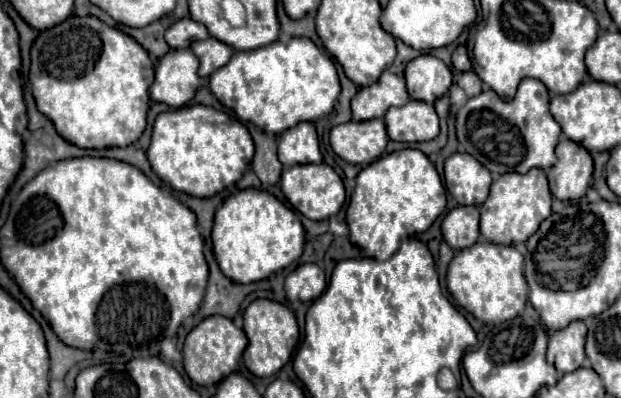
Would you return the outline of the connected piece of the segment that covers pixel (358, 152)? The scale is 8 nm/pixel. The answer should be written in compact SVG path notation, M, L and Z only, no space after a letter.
M382 119L348 121L330 131L330 145L344 161L368 165L384 153L388 145L388 133Z

